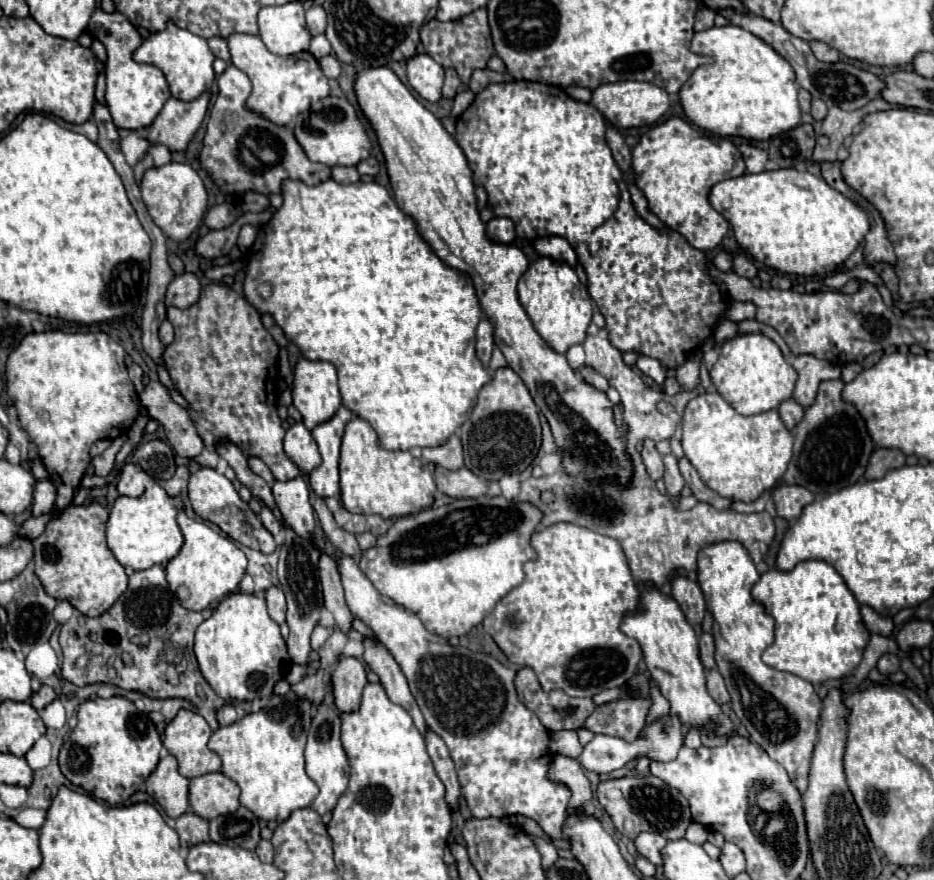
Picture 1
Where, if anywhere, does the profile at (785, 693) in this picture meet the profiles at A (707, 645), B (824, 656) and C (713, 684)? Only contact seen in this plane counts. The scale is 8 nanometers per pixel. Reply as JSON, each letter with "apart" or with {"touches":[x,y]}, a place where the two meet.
{"A":{"touches":[715,648]},"B":{"touches":[774,639]},"C":{"touches":[724,683]}}

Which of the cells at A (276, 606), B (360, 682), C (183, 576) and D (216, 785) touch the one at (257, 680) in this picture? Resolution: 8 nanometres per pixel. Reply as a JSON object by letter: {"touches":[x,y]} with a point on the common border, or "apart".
{"A":{"touches":[268,612]},"B":"apart","C":{"touches":[224,596]},"D":"apart"}

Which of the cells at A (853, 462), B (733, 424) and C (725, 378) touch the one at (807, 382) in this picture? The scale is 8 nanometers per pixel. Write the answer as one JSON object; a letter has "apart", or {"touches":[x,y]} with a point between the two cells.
{"A":{"touches":[818,388]},"B":"apart","C":{"touches":[797,376]}}

